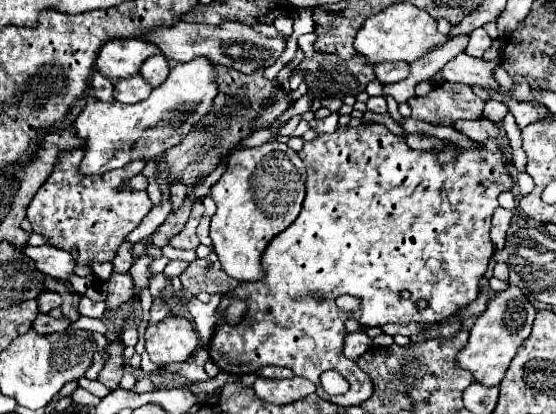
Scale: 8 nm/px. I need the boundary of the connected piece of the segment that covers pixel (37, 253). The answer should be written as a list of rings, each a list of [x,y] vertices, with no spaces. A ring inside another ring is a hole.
[[[27,244],[25,246],[25,254],[29,258],[33,258],[37,268],[41,272],[45,272],[47,276],[51,276],[51,278],[67,282],[71,276],[75,276],[75,258],[69,252],[65,252],[65,250],[53,248],[49,244],[39,246],[39,248]]]

